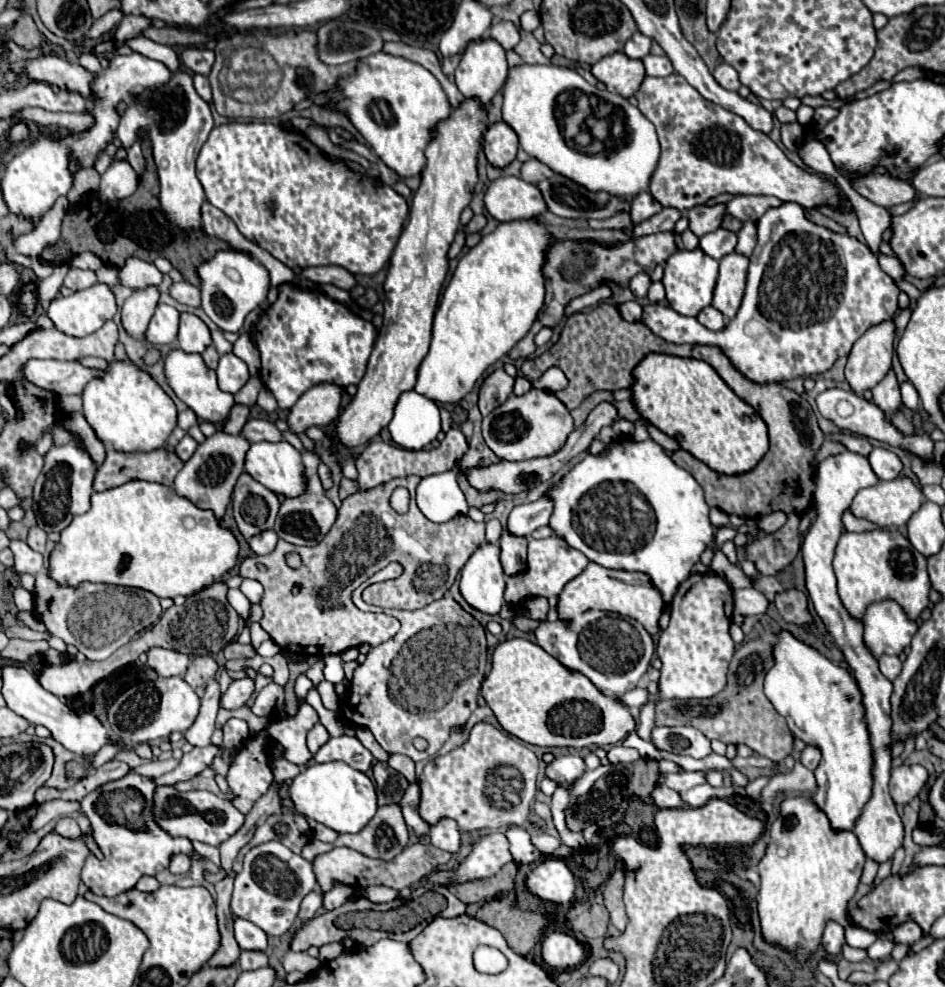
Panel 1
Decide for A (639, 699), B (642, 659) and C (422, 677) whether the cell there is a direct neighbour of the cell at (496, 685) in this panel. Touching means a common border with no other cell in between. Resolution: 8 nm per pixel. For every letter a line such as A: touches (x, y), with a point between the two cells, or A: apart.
A: touches (622, 702)
B: touches (573, 670)
C: touches (485, 674)

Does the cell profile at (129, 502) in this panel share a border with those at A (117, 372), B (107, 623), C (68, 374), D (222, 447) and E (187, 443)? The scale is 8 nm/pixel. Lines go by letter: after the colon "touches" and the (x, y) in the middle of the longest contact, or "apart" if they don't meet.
A: apart
B: touches (103, 583)
C: apart
D: touches (194, 503)
E: apart

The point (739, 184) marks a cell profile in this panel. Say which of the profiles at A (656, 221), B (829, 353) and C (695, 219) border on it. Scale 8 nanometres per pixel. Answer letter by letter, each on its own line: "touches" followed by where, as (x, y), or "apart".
A: touches (674, 207)
B: touches (797, 203)
C: touches (694, 206)

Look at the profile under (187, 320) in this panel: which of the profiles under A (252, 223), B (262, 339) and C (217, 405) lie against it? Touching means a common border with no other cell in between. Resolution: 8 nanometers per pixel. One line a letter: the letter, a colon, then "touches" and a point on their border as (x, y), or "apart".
A: apart
B: apart
C: touches (186, 351)

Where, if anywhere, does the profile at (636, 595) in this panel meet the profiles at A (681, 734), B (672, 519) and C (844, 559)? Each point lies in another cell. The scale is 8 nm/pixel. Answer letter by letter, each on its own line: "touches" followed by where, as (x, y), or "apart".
A: apart
B: touches (633, 571)
C: apart

